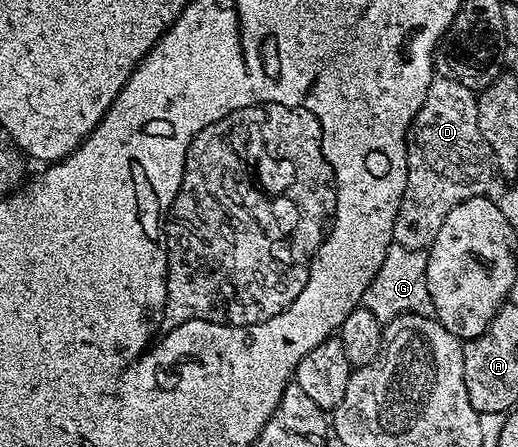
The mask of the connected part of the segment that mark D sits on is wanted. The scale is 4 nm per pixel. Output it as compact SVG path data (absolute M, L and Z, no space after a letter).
M439 76L433 77L430 88L426 88L426 100L422 100L422 108L418 108L418 116L412 118L412 124L408 128L408 171L406 172L406 188L402 192L402 200L398 204L398 216L394 216L393 243L402 248L427 251L434 240L434 236L438 236L439 230L442 229L442 223L446 221L446 215L453 208L458 208L458 204L462 204L462 200L482 198L489 193L488 189L492 186L492 170L494 174L492 150L486 144L486 140L482 140L482 132L478 132L478 104L476 103L476 94L470 88L466 88L454 80L446 80Z

